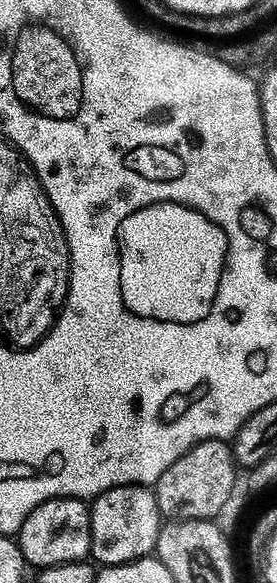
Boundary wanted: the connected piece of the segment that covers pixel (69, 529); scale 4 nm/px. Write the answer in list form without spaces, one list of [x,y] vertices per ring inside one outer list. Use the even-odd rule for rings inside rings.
[[[54,498],[35,508],[19,532],[19,545],[30,567],[62,566],[68,562],[86,561],[93,553],[93,512],[88,501],[80,498]]]

